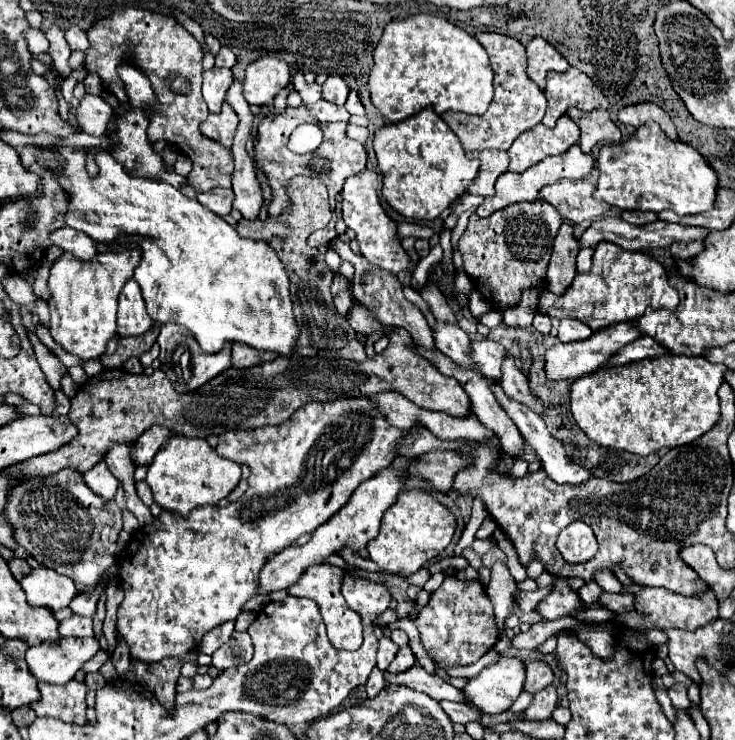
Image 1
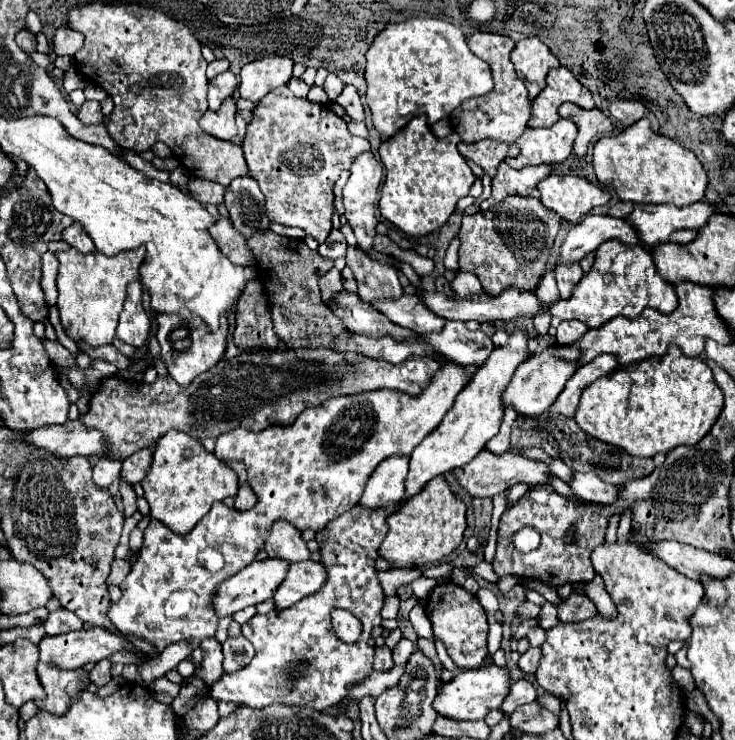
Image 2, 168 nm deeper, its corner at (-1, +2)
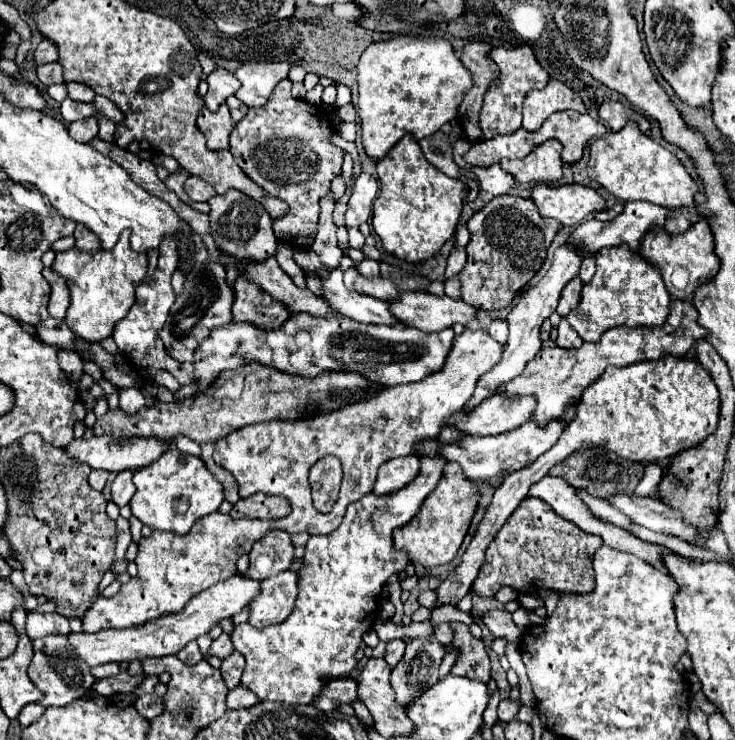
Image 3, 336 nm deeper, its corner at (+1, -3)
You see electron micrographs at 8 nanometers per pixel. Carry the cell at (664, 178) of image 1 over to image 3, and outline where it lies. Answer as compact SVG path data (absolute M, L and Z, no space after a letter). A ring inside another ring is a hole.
M629 121L621 131L603 135L591 143L587 173L623 201L649 201L661 207L679 209L693 207L693 197L697 193L697 183L689 177L679 159L651 137L643 135L635 121Z

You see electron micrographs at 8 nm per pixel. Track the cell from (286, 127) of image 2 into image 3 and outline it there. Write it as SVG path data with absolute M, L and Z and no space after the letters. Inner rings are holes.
M283 79L275 89L269 101L263 107L249 109L247 115L235 125L231 137L229 137L229 151L233 153L237 165L245 171L247 177L251 177L265 193L275 195L283 199L289 205L289 213L281 219L273 221L275 237L299 247L311 247L313 239L317 235L317 221L319 221L319 199L329 191L329 185L333 177L341 173L343 163L343 149L335 147L329 141L331 135L331 123L327 117L327 111L323 107L309 105L305 99L295 99L291 95L291 81Z

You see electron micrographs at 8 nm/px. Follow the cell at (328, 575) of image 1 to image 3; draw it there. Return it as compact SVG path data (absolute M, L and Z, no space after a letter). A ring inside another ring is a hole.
M283 571L273 579L261 581L261 591L253 603L249 603L249 623L253 627L277 625L287 619L297 599L297 573Z

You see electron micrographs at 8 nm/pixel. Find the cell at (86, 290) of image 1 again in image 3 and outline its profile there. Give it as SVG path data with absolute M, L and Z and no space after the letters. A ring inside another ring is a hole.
M123 231L113 249L85 253L73 247L57 253L51 267L67 279L71 289L71 305L65 317L69 329L89 343L99 343L113 333L115 323L131 309L135 301L135 287L147 273L147 257L131 249L129 231Z

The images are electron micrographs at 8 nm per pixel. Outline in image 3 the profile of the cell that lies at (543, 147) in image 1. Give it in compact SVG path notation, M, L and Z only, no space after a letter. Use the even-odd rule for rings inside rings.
M545 141L543 145L535 147L533 153L529 153L525 159L509 161L501 159L501 167L513 175L515 183L555 183L561 179L561 143L557 141Z

